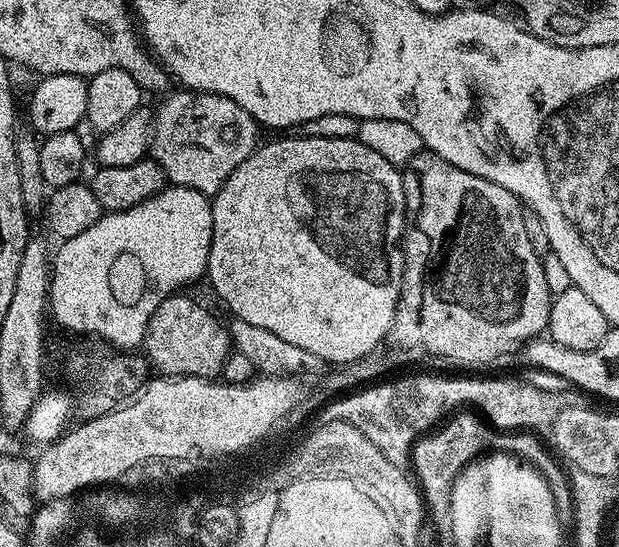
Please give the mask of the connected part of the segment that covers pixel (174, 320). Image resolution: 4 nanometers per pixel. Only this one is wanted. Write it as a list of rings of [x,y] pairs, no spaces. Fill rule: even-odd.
[[[177,292],[164,298],[162,304],[154,308],[154,316],[150,316],[144,333],[143,353],[155,369],[156,366],[160,369],[157,371],[161,375],[215,379],[230,353],[230,335],[206,307],[182,295]]]

